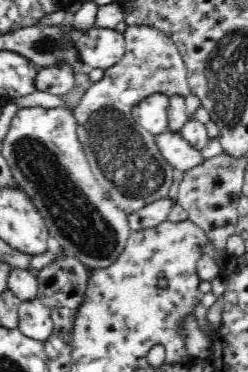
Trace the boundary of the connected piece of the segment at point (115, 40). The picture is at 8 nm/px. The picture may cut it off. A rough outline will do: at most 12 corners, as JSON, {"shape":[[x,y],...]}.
{"shape":[[96,27],[75,39],[83,63],[105,70],[126,50],[124,34]]}

